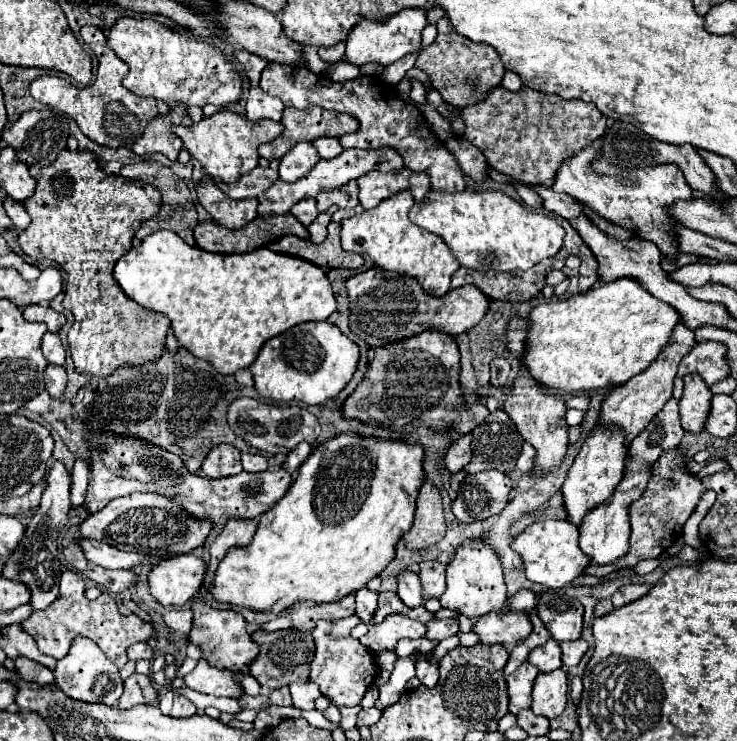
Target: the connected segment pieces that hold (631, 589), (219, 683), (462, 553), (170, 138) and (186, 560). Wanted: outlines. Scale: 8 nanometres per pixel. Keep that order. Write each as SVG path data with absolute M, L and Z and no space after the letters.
M645 583L643 585L623 585L623 587L619 587L619 591L615 591L615 595L613 595L615 609L643 597L649 589L651 589L651 585L645 585Z
M199 659L197 667L189 675L185 675L185 685L199 693L217 695L217 697L239 699L243 695L243 689L233 675L229 675L227 671L217 671L215 667L209 667L209 663L205 663L203 659Z
M469 539L457 547L451 563L447 565L447 591L439 603L447 609L457 609L467 617L481 617L491 611L501 613L505 609L507 587L503 581L503 565L499 555L483 539Z
M157 115L143 131L141 139L131 147L137 155L163 153L169 161L177 161L179 151L183 149L181 139L171 131L171 115Z
M175 555L149 571L149 593L161 605L185 605L201 589L205 577L205 563L201 557Z

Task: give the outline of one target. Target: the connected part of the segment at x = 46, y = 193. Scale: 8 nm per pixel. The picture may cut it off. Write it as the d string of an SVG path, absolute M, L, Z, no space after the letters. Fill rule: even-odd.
M65 149L55 159L55 163L49 165L43 175L35 175L35 179L37 179L35 193L23 203L27 213L31 215L31 225L19 235L19 247L31 259L37 261L49 259L67 273L63 307L69 309L75 317L67 341L77 371L85 375L109 377L123 365L141 367L145 363L157 361L165 349L169 319L165 315L145 311L143 307L137 307L137 303L129 301L129 297L121 291L121 287L113 279L113 267L117 259L121 259L131 249L131 239L139 229L139 225L145 219L157 215L161 207L159 191L151 185L143 187L119 175L107 175L97 165L95 155L91 151Z

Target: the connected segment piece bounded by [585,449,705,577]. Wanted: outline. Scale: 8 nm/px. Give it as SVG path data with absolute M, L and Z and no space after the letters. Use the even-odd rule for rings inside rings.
M673 449L661 455L661 461L653 465L653 475L649 479L645 493L641 495L639 501L635 501L629 507L629 519L631 519L629 553L611 565L589 565L585 569L585 575L605 577L611 571L617 571L623 567L635 567L641 559L655 559L661 553L665 553L669 545L673 545L683 535L683 525L691 517L703 491L705 487L701 485L701 481L695 475L687 473L687 463L683 463L683 455L679 449Z

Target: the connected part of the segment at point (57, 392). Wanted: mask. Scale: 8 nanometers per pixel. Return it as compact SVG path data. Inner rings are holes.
M49 363L45 367L45 389L47 389L47 393L51 397L61 397L63 391L65 391L65 383L67 383L65 367Z

